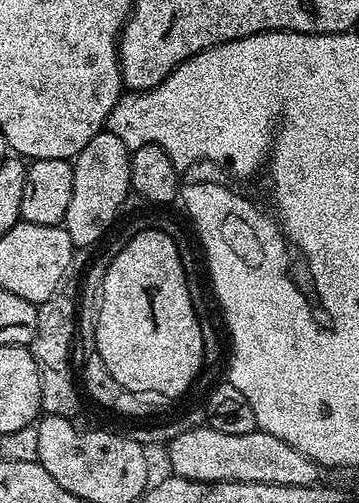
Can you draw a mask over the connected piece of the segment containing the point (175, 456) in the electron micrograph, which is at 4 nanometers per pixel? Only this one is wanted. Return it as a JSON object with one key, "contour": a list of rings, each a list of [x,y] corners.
{"contour":[[[208,425],[180,433],[180,437],[171,439],[170,467],[179,479],[191,479],[197,483],[263,483],[264,485],[312,485],[319,482],[320,468],[304,453],[292,449],[280,437],[272,437],[266,431],[255,430],[252,433],[220,433]]]}

